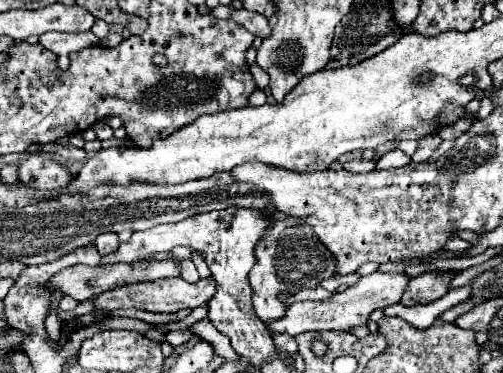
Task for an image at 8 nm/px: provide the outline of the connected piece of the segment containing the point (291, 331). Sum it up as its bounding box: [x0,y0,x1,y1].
[268,271,408,335]

